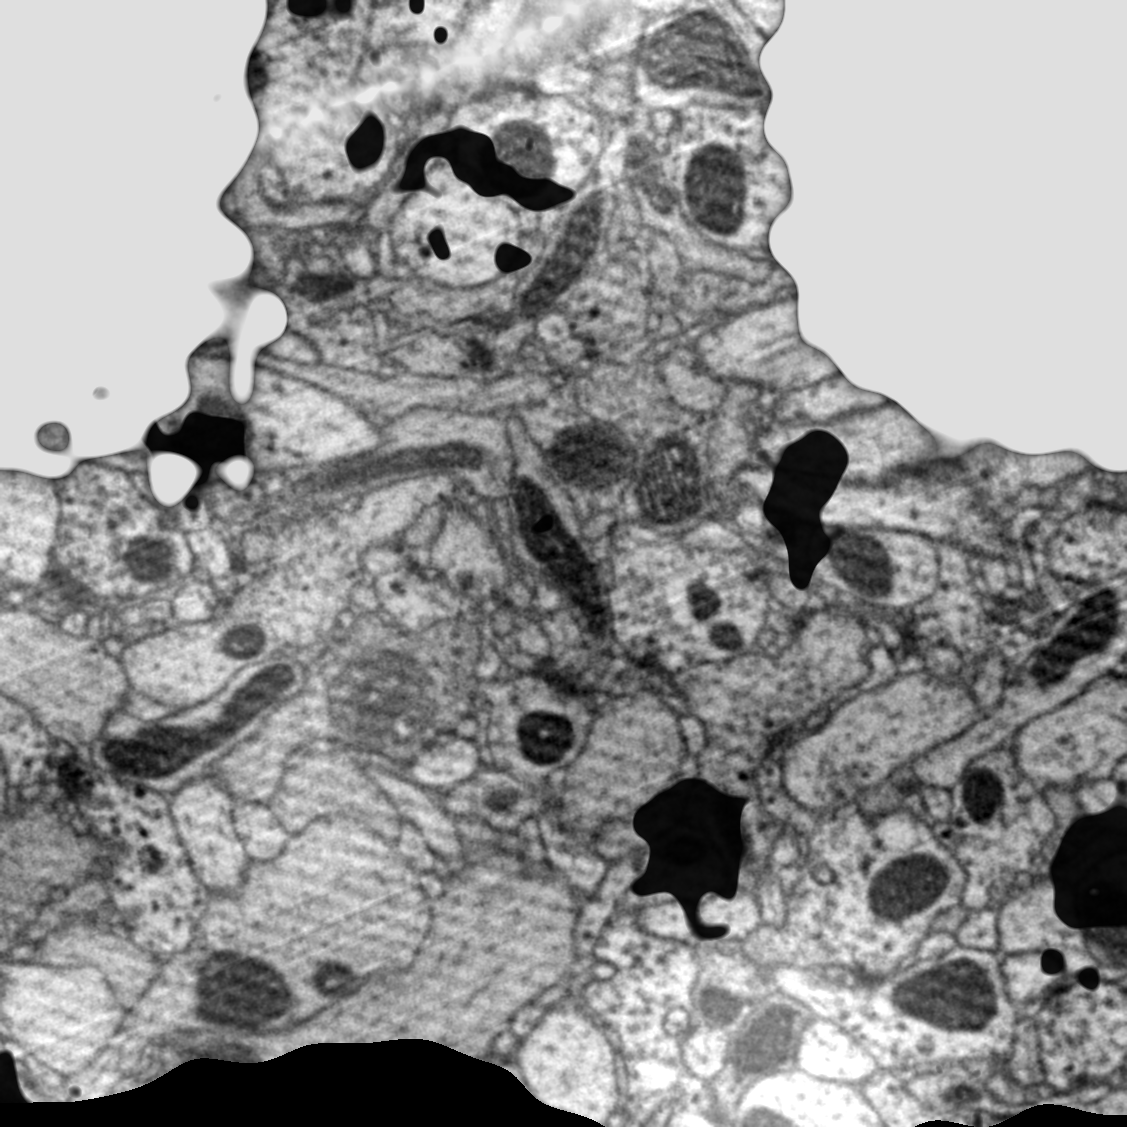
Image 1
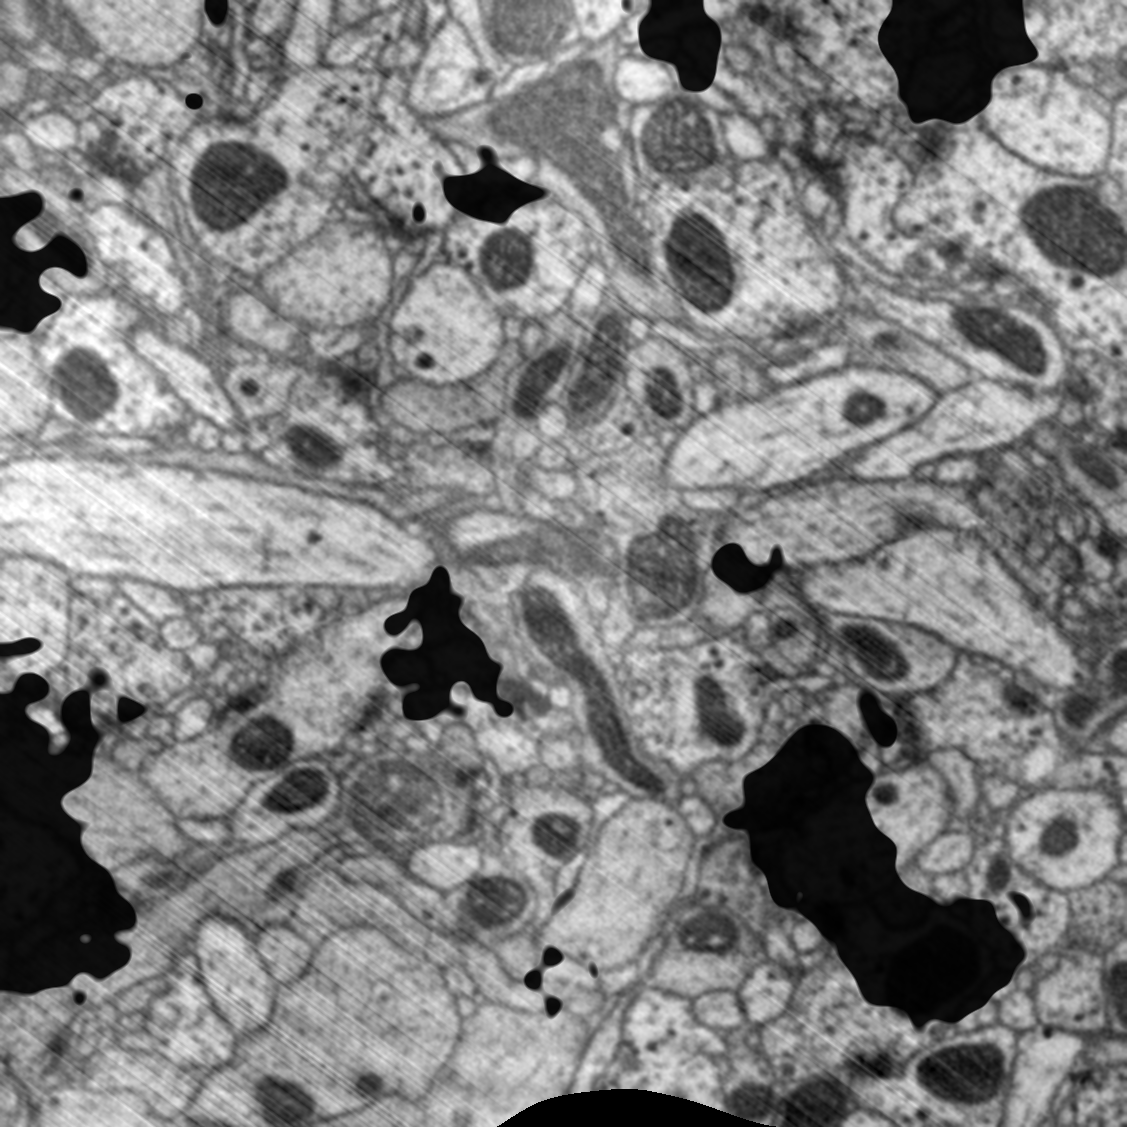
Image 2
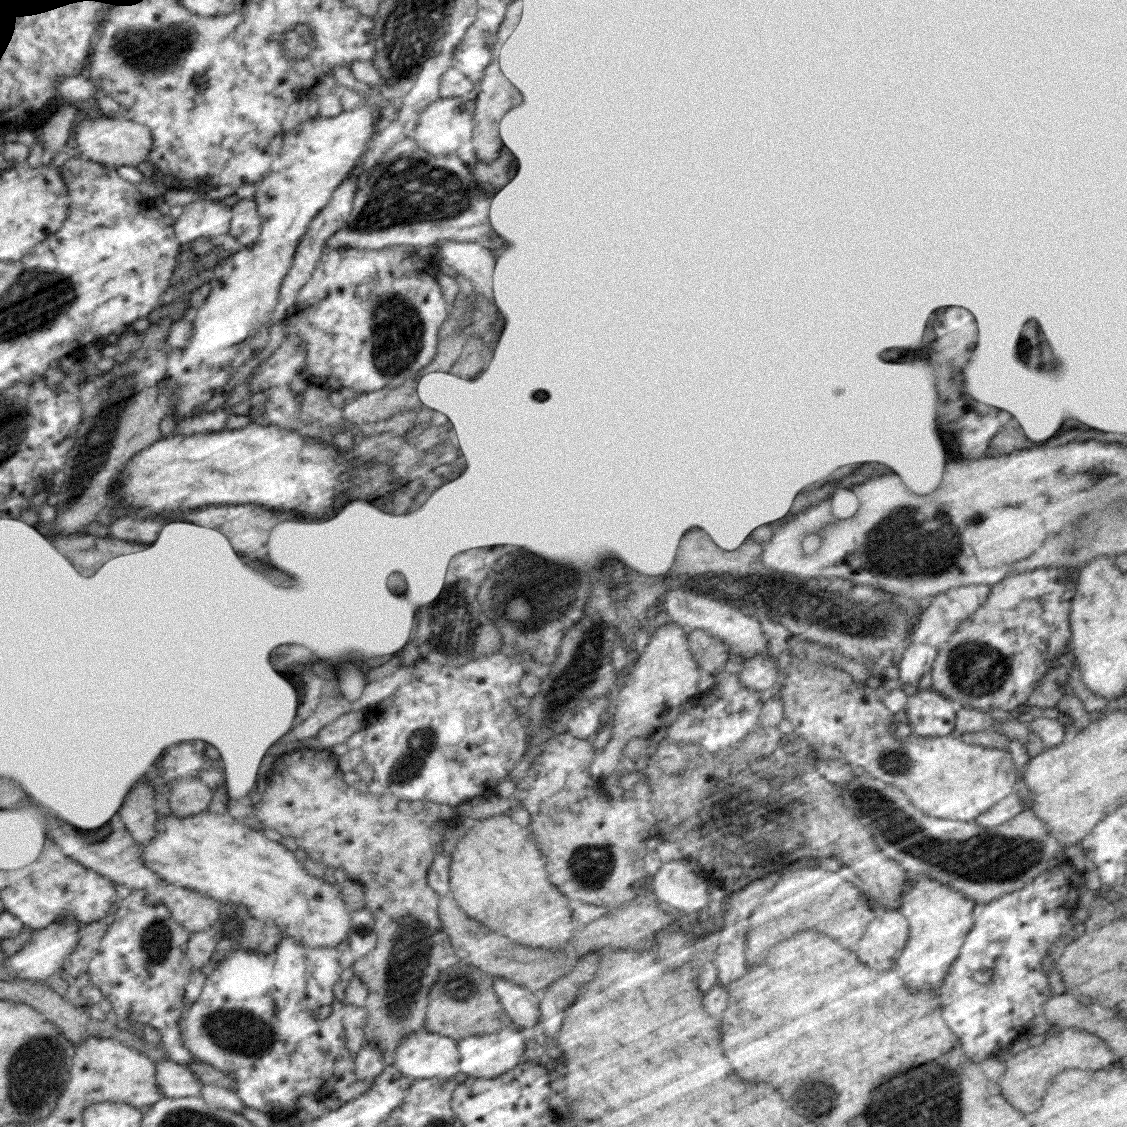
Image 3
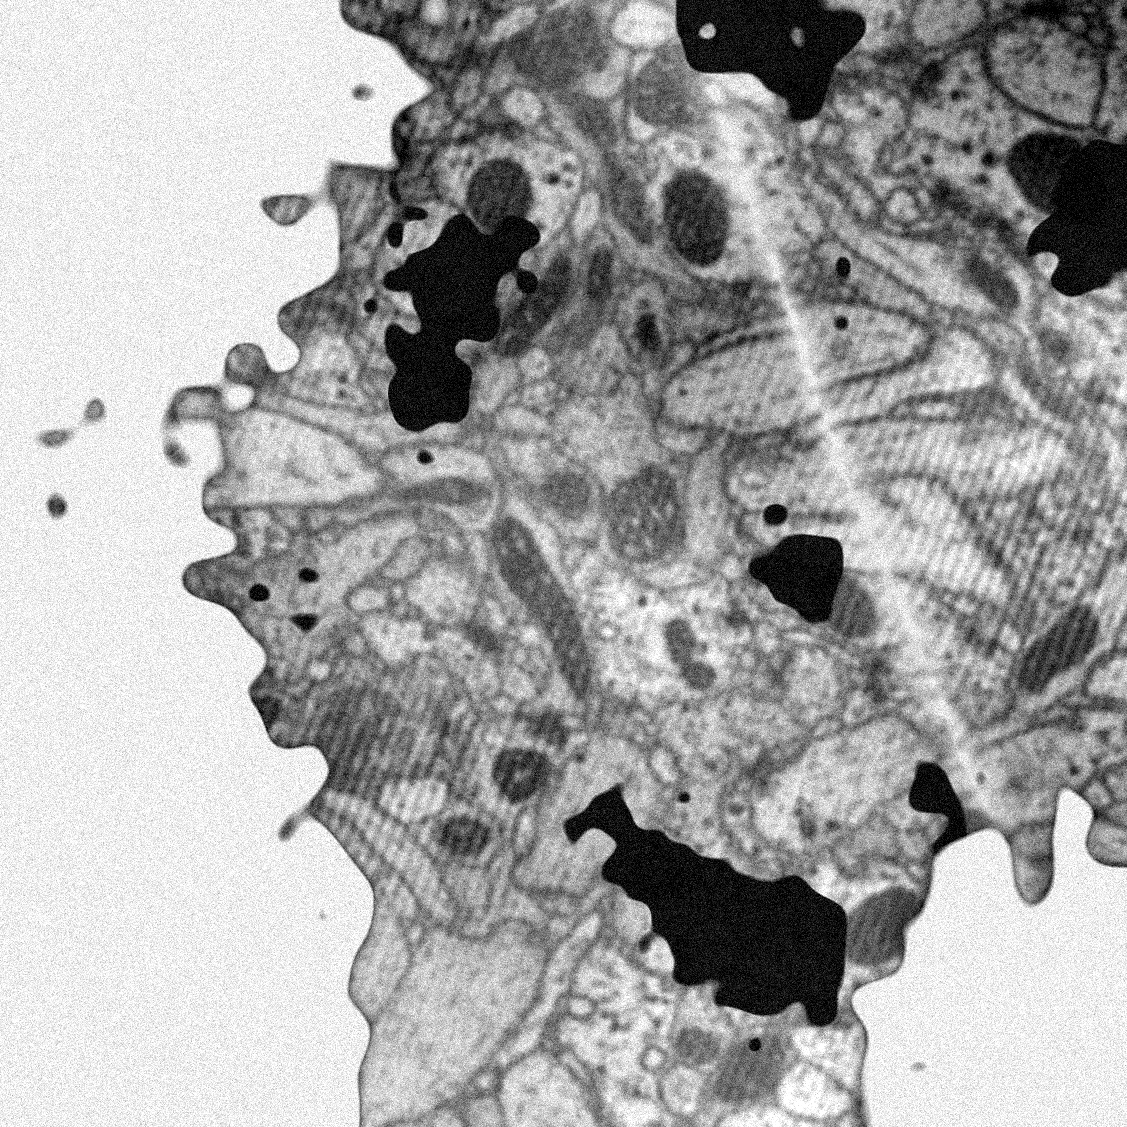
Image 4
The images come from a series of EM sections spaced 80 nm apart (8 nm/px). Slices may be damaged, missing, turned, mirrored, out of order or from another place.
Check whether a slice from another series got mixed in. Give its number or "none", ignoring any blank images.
none

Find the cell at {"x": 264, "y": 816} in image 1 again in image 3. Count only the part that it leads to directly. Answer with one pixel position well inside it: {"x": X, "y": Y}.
{"x": 884, "y": 939}

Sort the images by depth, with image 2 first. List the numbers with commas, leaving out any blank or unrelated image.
2, 4, 1, 3

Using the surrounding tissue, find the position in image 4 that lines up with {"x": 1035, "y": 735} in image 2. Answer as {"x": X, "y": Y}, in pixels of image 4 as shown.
{"x": 994, "y": 682}

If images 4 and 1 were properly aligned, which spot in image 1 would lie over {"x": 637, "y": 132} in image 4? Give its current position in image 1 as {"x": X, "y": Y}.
{"x": 653, "y": 96}

